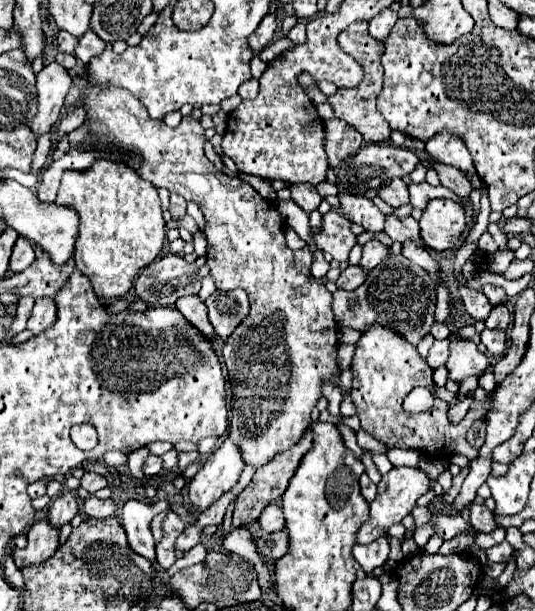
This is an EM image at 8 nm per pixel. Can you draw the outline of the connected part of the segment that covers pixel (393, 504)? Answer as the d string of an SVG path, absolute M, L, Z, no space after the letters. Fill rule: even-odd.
M401 466L401 468L393 468L391 472L387 472L381 482L379 482L379 494L377 498L371 502L371 512L369 512L369 520L361 526L359 534L357 534L357 542L359 544L369 544L375 538L387 534L387 530L393 524L399 524L407 514L411 514L411 510L417 506L417 500L427 494L433 486L433 480L419 468L409 468L409 466Z

